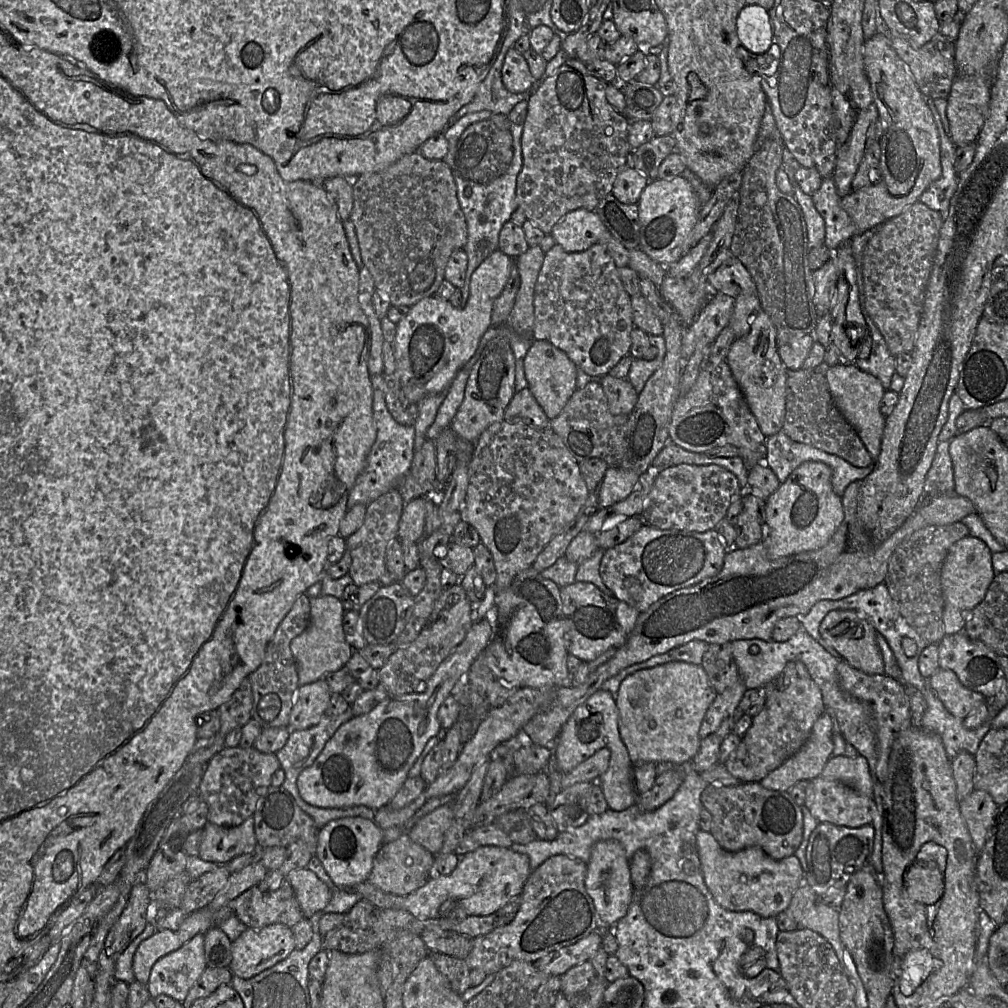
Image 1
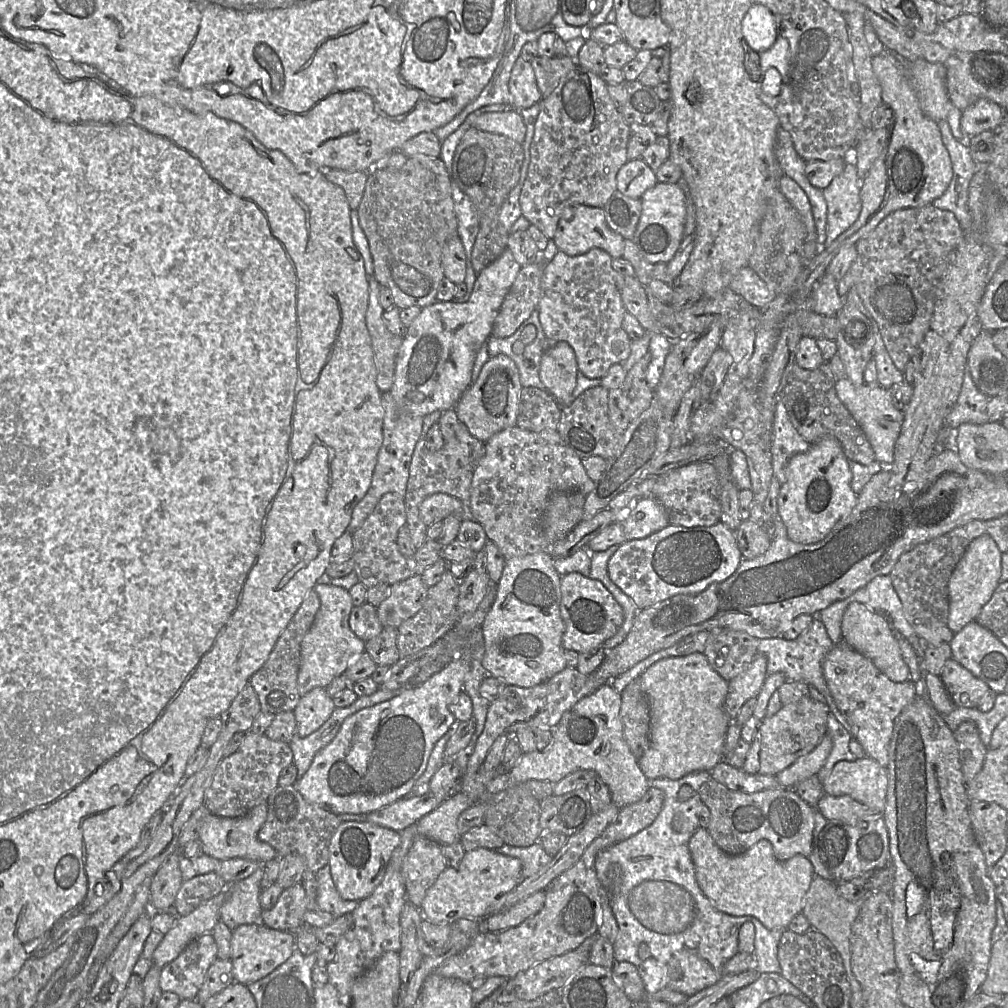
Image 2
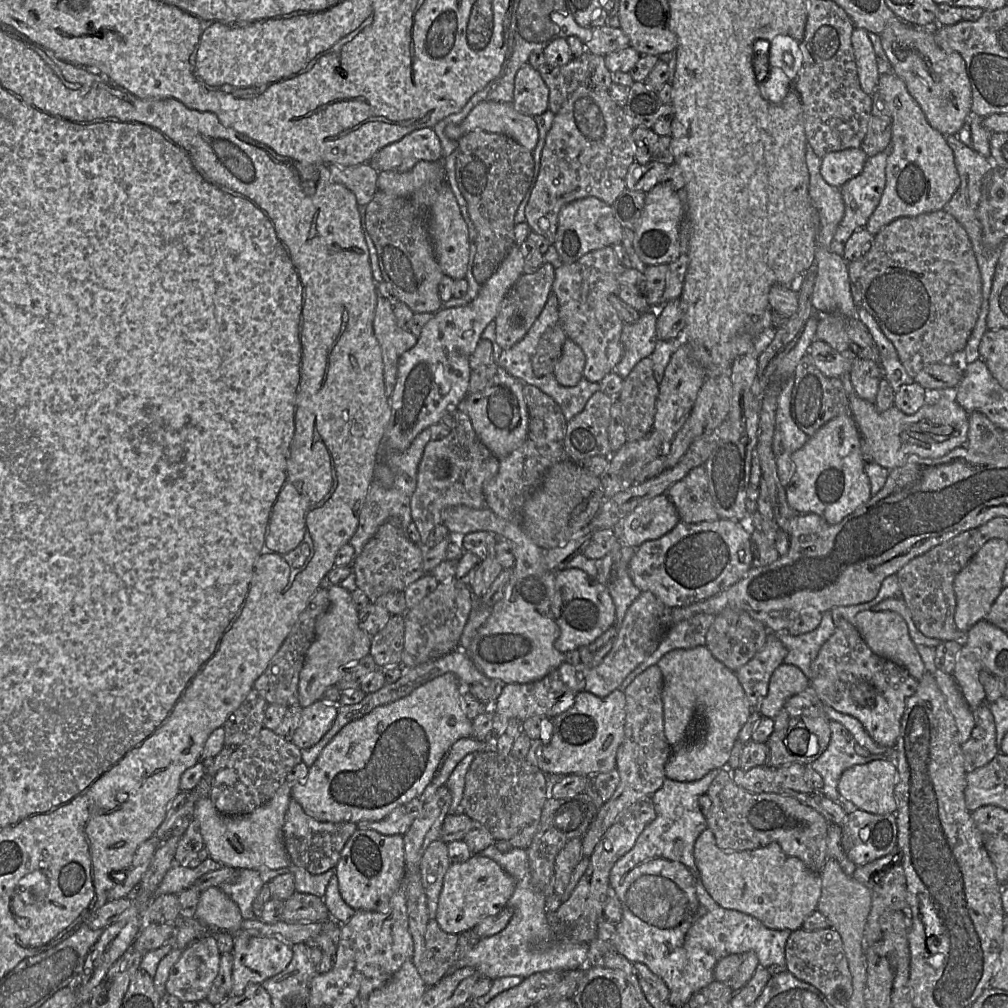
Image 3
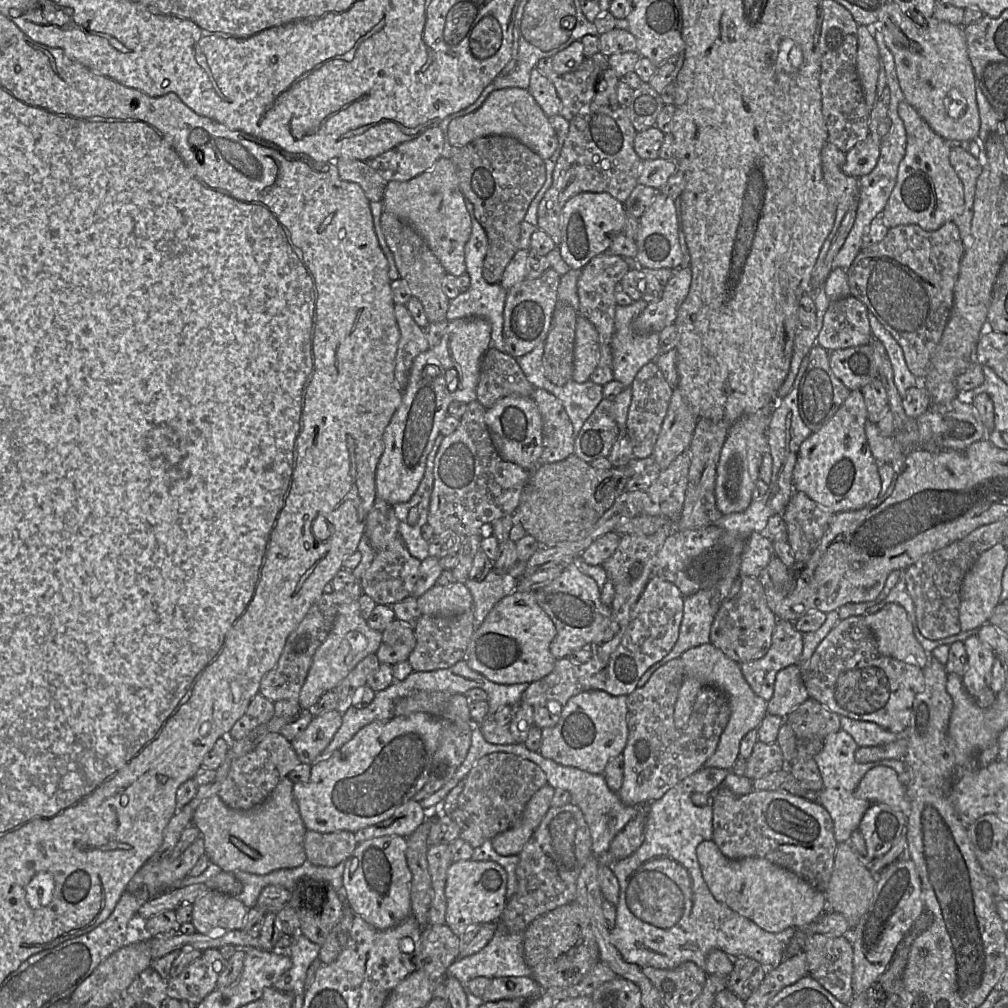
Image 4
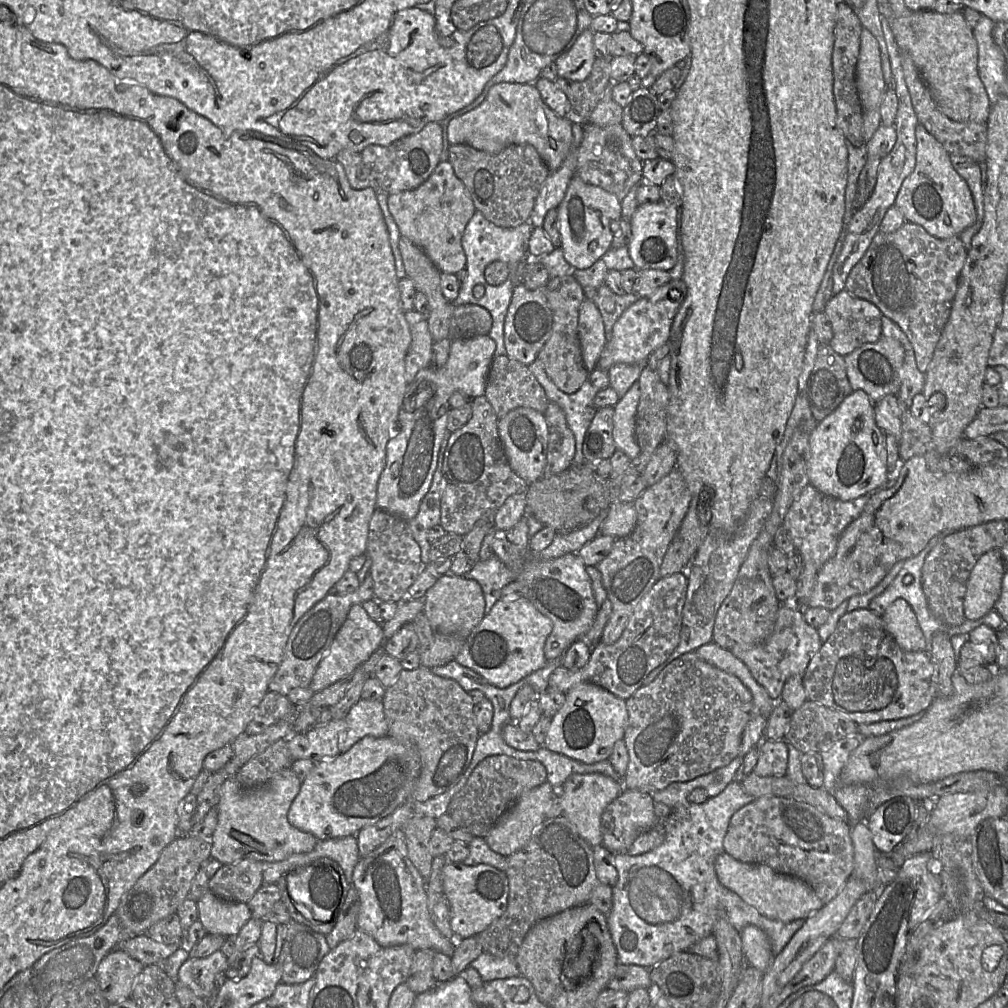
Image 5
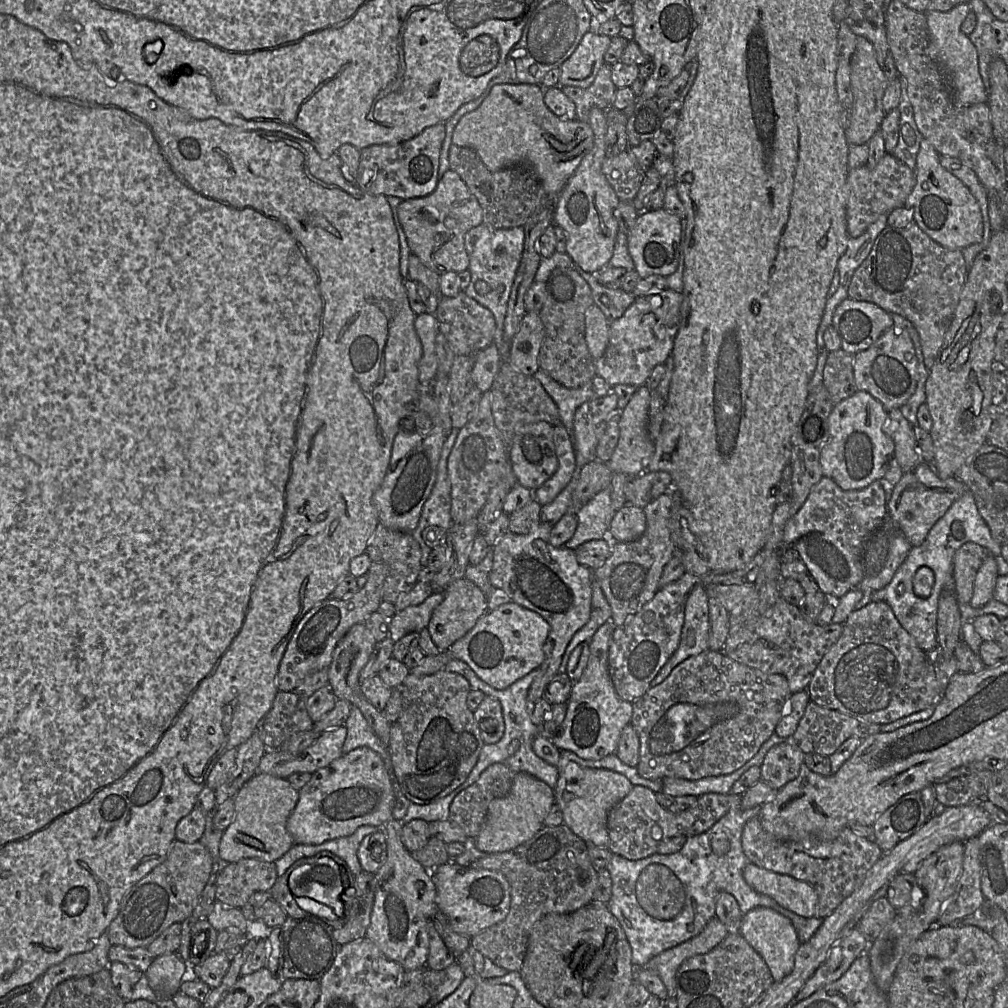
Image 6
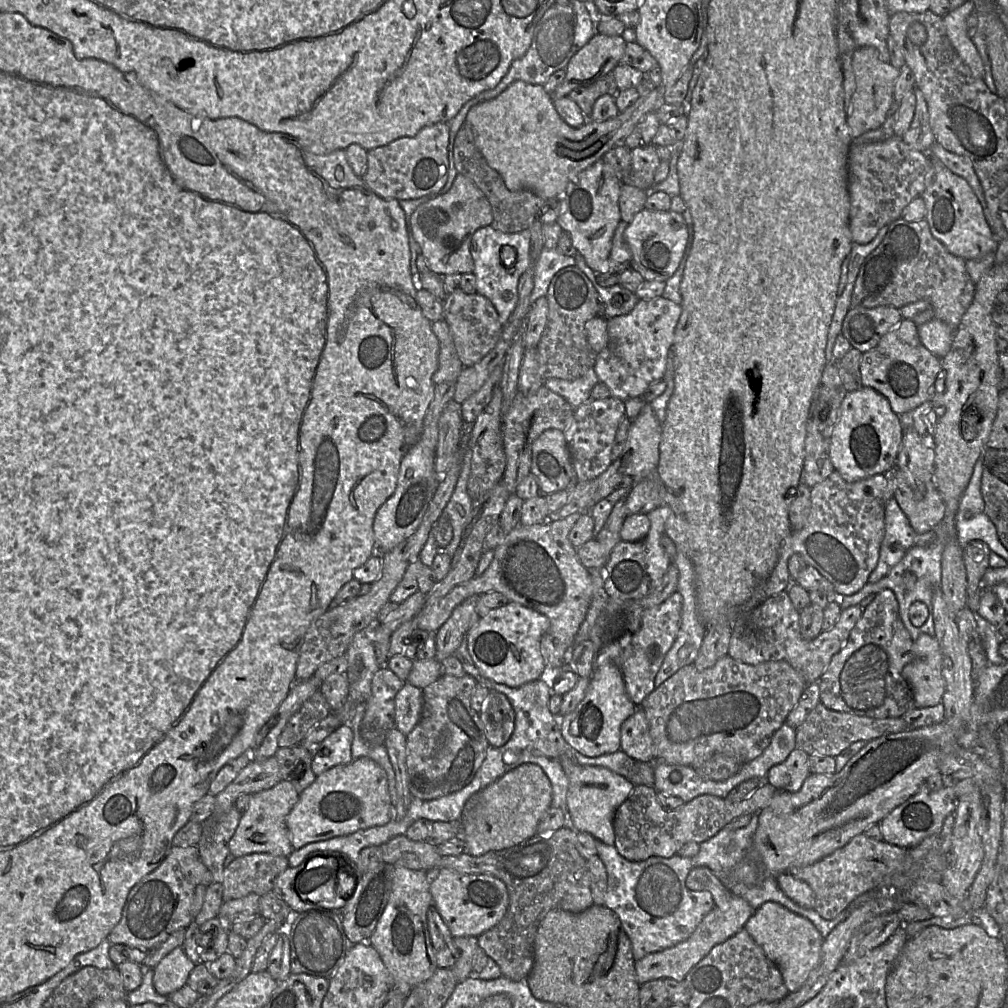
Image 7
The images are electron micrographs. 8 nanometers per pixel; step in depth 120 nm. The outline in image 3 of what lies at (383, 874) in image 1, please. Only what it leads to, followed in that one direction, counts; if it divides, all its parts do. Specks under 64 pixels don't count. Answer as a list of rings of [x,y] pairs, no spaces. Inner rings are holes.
[[[433,841],[423,853],[418,870],[427,896],[429,919],[435,920],[444,876],[451,865],[447,843]]]

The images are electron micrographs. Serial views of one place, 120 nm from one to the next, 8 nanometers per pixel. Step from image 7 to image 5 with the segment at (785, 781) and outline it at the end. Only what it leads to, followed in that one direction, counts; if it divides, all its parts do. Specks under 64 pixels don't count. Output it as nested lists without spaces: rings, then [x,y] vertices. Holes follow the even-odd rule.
[[[764,740],[758,748],[758,761],[753,769],[758,776],[785,776],[789,746],[785,740]]]

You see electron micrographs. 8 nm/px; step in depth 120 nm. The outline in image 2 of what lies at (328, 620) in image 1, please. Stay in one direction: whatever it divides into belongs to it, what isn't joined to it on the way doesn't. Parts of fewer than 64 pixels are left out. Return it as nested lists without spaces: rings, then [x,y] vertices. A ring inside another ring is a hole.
[[[316,584],[313,590],[319,596],[320,607],[300,645],[297,681],[300,697],[314,688],[326,688],[335,677],[345,674],[351,662],[365,651],[365,642],[349,626],[349,616],[354,605],[348,590],[331,584]]]

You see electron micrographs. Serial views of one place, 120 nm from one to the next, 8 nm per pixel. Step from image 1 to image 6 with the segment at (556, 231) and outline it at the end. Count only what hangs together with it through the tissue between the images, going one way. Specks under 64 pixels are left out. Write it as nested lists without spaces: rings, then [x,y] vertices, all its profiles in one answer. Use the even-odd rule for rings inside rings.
[[[598,107],[591,108],[588,123],[594,133],[594,146],[584,156],[560,193],[553,214],[553,223],[563,229],[566,237],[566,253],[574,263],[585,272],[598,274],[606,266],[609,266],[609,260],[613,255],[619,231],[614,211],[620,199],[602,172],[602,164],[606,158],[607,120],[605,110]]]

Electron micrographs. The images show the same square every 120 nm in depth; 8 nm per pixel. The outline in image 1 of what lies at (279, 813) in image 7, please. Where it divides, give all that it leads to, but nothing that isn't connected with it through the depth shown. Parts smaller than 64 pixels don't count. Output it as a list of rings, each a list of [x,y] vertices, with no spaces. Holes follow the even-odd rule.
[[[252,815],[235,827],[207,822],[203,828],[198,857],[207,862],[226,864],[236,856],[252,852],[256,846]]]

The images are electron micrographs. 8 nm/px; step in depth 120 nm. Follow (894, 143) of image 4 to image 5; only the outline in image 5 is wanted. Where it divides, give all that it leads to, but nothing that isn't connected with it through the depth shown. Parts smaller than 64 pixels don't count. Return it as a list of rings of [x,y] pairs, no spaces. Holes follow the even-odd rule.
[[[884,17],[881,18],[881,21],[891,61],[891,71],[896,81],[895,92],[899,99],[898,111],[895,120],[897,141],[889,155],[881,160],[874,191],[867,202],[865,202],[862,207],[854,213],[851,221],[846,227],[843,246],[833,268],[832,296],[846,289],[846,281],[850,272],[863,258],[874,237],[880,231],[880,225],[885,214],[892,206],[894,206],[904,180],[913,172],[916,165],[917,140],[915,130],[919,121],[912,105],[912,99],[905,81],[901,62],[901,51],[895,41],[889,21]]]

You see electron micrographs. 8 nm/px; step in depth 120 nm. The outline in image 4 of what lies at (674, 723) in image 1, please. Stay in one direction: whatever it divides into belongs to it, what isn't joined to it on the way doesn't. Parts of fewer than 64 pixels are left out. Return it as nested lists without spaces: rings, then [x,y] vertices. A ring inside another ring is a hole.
[[[711,643],[690,648],[684,651],[679,658],[684,666],[684,680],[674,707],[674,725],[678,729],[687,725],[694,701],[702,687],[713,686],[723,691],[729,700],[730,718],[720,736],[715,752],[707,759],[704,767],[715,767],[730,771],[739,757],[741,740],[750,730],[757,729],[767,715],[767,701],[751,689],[742,674],[740,664],[727,657]]]

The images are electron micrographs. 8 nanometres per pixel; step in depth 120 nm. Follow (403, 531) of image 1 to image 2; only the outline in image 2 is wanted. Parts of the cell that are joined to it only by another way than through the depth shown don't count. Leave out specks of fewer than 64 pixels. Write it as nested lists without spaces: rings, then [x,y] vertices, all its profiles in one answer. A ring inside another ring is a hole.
[[[443,493],[432,494],[424,499],[419,506],[419,513],[427,527],[443,521],[449,515],[457,515],[461,519],[473,519],[467,503]]]

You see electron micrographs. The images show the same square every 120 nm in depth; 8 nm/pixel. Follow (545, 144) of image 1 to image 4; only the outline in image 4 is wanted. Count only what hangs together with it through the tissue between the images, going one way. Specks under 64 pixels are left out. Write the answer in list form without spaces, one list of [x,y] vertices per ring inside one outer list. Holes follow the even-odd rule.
[[[591,102],[583,107],[569,121],[569,131],[561,147],[559,157],[552,174],[552,185],[543,196],[538,207],[537,228],[544,231],[558,247],[561,243],[560,219],[562,209],[571,197],[582,193],[608,193],[624,203],[638,185],[641,160],[634,150],[634,138],[638,132],[628,116],[627,107],[611,108]]]

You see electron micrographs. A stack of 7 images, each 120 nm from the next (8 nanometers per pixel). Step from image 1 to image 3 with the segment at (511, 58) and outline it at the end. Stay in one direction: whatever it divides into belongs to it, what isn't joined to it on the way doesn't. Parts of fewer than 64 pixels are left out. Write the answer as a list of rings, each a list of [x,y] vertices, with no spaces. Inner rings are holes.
[[[528,62],[517,71],[513,95],[512,103],[520,113],[537,116],[548,110],[549,88]]]

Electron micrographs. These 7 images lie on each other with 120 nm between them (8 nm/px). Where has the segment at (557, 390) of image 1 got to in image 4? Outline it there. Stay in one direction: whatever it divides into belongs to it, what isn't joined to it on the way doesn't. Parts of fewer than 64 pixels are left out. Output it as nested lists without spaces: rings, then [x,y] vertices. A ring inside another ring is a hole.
[[[578,315],[574,341],[574,370],[572,380],[584,383],[590,379],[600,357],[599,337],[594,325]]]

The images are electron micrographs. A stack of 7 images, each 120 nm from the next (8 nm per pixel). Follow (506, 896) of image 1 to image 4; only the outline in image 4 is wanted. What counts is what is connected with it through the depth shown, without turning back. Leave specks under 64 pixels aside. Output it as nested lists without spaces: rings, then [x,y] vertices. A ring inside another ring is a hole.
[[[472,859],[453,862],[447,870],[445,924],[455,935],[461,937],[477,924],[496,922],[506,904],[506,886],[507,873],[496,862]]]

